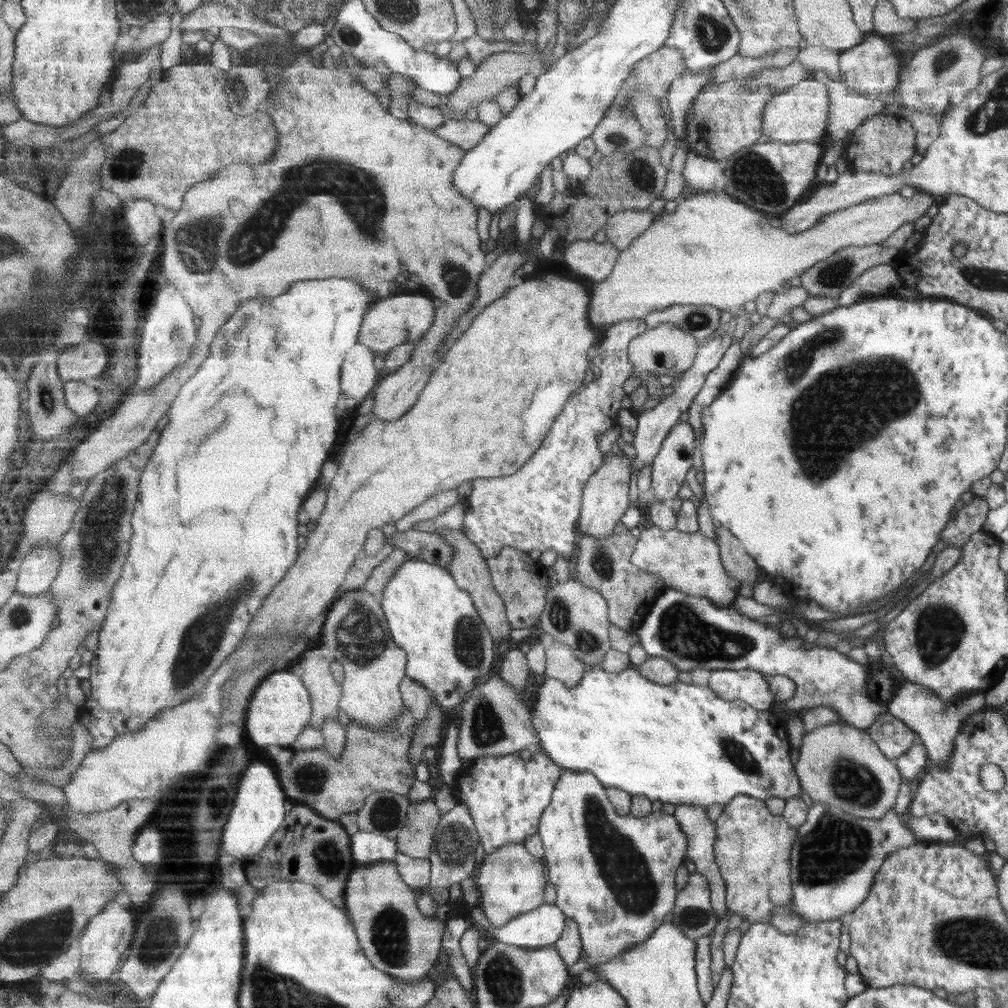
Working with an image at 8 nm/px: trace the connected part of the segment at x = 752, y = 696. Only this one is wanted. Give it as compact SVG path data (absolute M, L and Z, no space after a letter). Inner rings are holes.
M751 669L712 670L707 686L725 701L741 700L758 711L767 711L774 704L762 673Z

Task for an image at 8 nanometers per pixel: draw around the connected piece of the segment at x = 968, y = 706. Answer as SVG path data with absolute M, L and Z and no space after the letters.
M901 681L894 690L891 702L887 704L888 713L906 724L921 740L931 764L945 764L953 750L953 741L961 725L968 716L984 709L984 693L975 692L957 699L955 703L943 703L937 694L924 686Z

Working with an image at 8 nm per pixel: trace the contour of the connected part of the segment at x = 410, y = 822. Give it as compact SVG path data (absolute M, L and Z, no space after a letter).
M433 799L412 802L407 813L407 824L396 838L398 850L413 858L429 858L441 819L441 811Z

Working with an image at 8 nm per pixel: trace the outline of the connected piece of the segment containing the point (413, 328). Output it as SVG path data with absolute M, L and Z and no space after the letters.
M413 293L389 295L372 303L361 327L360 341L374 353L384 358L400 344L417 344L427 334L436 319L433 297L429 294Z

